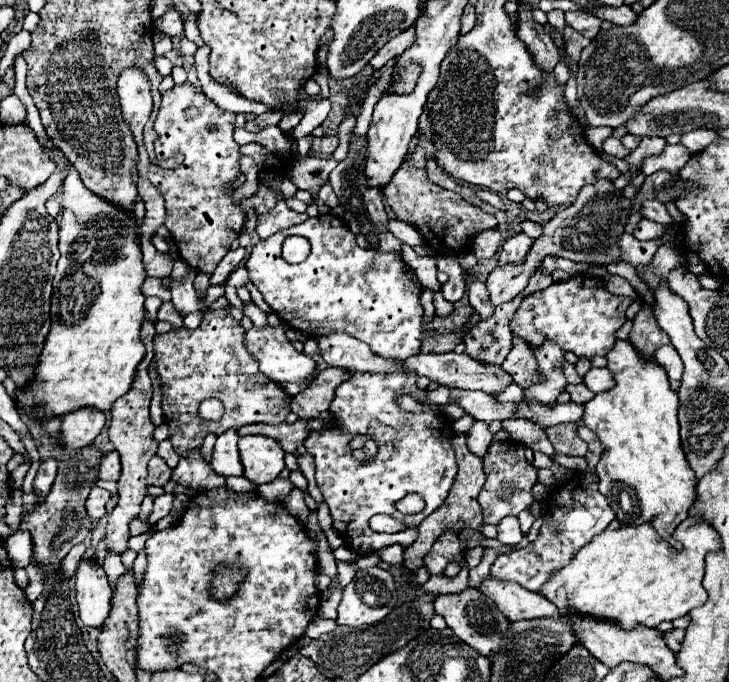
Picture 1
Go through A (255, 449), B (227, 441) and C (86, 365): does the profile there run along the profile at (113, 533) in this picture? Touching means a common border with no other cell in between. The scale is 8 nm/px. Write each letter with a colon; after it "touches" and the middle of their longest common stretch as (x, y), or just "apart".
A: apart
B: apart
C: touches (138, 364)

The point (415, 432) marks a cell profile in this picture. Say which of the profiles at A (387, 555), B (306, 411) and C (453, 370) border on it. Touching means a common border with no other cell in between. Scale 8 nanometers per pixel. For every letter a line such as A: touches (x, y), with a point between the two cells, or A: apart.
A: touches (390, 546)
B: touches (341, 383)
C: touches (409, 369)

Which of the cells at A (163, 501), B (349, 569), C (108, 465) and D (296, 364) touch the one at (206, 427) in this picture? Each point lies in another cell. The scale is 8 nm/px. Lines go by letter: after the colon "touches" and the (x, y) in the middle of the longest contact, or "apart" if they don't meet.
A: apart
B: apart
C: apart
D: touches (258, 362)

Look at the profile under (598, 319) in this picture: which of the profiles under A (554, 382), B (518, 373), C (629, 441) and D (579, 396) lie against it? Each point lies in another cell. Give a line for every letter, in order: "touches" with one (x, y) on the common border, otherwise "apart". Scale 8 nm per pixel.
A: touches (551, 342)
B: touches (523, 339)
C: touches (612, 348)
D: apart

